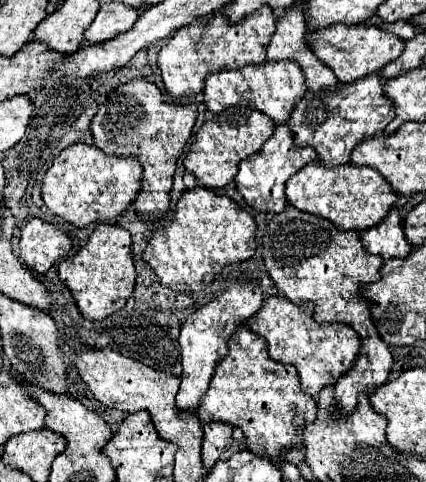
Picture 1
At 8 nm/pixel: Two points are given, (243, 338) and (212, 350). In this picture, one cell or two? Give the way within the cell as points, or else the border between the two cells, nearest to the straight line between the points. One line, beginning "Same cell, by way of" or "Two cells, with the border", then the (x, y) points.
Two cells, with the border (195, 412), (199, 409), (203, 396), (207, 393), (217, 364), (228, 354), (229, 340), (239, 326), (246, 325)

